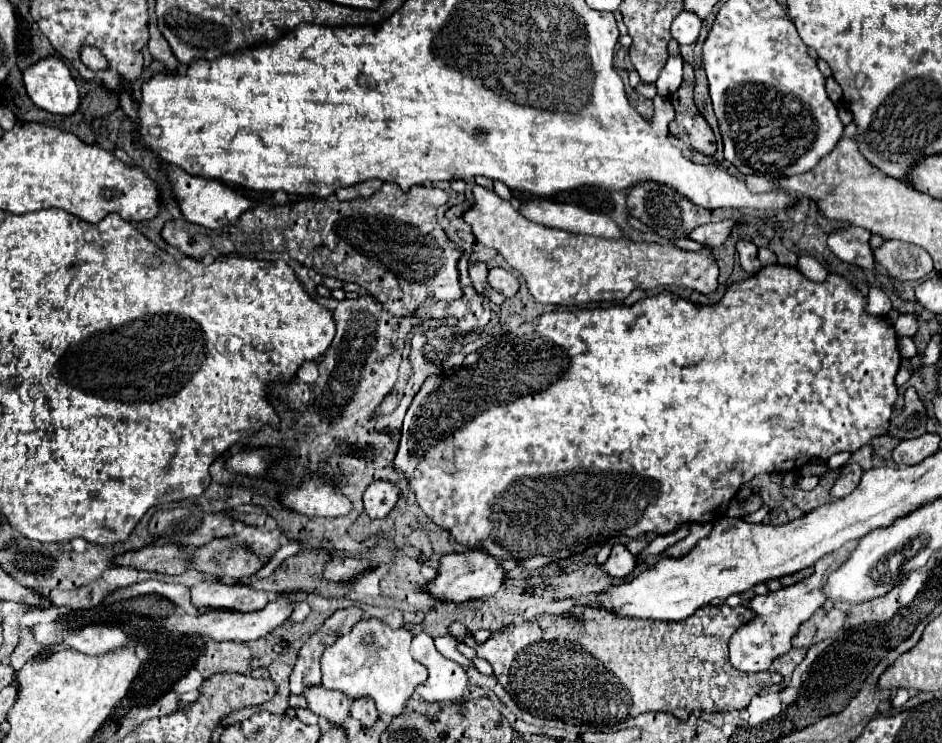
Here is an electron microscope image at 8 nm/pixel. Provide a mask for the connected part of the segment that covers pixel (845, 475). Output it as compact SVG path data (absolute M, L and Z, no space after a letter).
M847 463L843 469L841 469L841 473L839 473L839 477L837 477L837 481L833 483L833 487L831 487L831 497L833 499L841 499L841 497L847 497L855 487L857 487L857 483L861 481L861 475L863 475L863 469L857 465L857 463Z

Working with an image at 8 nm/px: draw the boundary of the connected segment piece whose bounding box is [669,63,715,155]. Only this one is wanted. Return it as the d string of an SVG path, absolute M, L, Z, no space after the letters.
M685 63L683 67L683 83L681 87L669 95L669 101L675 107L675 119L669 123L669 131L673 137L681 139L687 147L697 149L703 155L715 153L715 137L707 121L699 115L693 103L693 67Z

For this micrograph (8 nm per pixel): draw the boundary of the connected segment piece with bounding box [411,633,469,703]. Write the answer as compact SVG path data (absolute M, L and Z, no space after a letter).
M427 633L415 635L411 643L411 655L429 671L427 681L417 687L417 693L423 699L437 703L463 699L469 685L469 677L459 663L443 657L437 651L433 637L429 637Z

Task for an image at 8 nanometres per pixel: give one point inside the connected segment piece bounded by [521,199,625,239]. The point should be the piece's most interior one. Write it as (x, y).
(565, 216)

